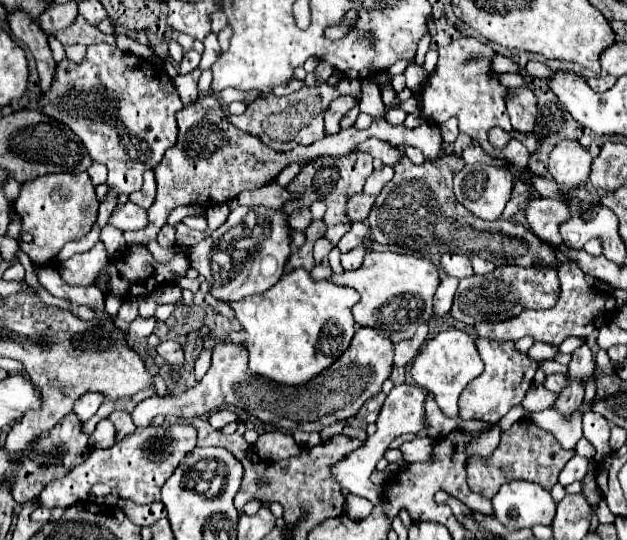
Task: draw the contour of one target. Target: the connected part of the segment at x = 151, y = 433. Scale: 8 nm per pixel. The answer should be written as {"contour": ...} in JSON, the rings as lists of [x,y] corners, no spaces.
{"contour":[[[174,422],[174,424],[162,424],[162,426],[146,426],[136,428],[132,434],[124,436],[120,442],[116,442],[108,450],[92,450],[88,458],[74,466],[64,478],[52,480],[40,494],[40,506],[32,512],[32,520],[36,522],[48,522],[50,510],[56,506],[68,508],[76,502],[86,502],[88,492],[96,482],[102,482],[116,490],[120,498],[132,500],[136,504],[150,504],[160,500],[160,488],[164,486],[166,474],[172,474],[180,460],[196,446],[196,430],[190,424]]]}

